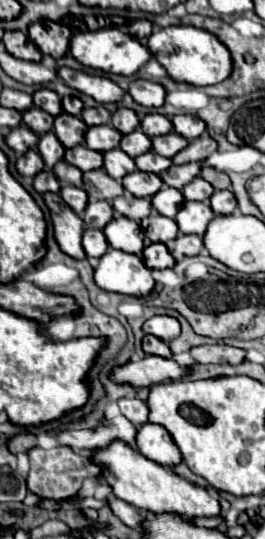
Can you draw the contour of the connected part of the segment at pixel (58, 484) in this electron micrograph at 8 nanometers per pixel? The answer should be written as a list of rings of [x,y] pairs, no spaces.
[[[34,447],[28,453],[30,453],[28,489],[46,499],[66,499],[66,497],[76,495],[84,477],[88,477],[88,475],[100,479],[100,467],[90,463],[90,457],[74,453],[70,447],[54,447],[54,449]]]

